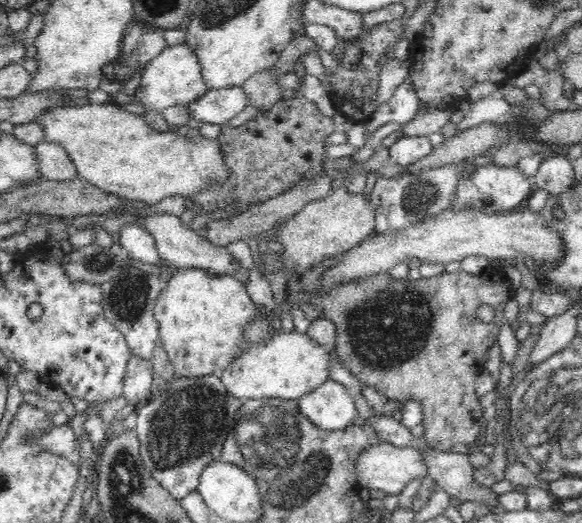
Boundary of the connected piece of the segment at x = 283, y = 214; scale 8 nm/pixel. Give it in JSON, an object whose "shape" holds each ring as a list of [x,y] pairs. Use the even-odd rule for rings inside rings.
{"shape":[[[328,171],[314,174],[311,178],[300,179],[292,189],[279,193],[259,204],[248,205],[248,207],[238,211],[237,215],[232,216],[231,219],[210,221],[207,223],[207,239],[214,245],[218,245],[218,247],[227,248],[233,241],[244,240],[246,236],[276,228],[278,223],[286,221],[288,217],[298,215],[308,203],[328,197],[332,193],[332,189],[334,189],[334,177]]]}

